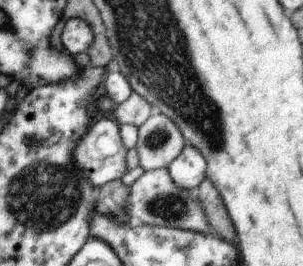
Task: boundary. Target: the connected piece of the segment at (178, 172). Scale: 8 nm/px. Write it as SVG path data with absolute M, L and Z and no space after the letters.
M186 144L185 149L167 166L167 171L173 185L195 192L205 177L206 162L192 145Z

